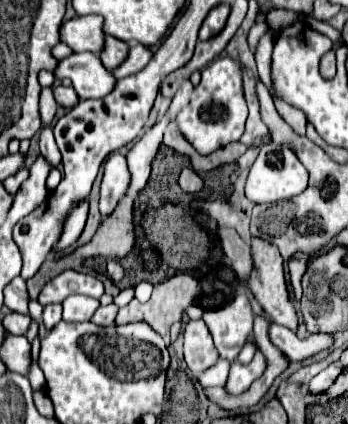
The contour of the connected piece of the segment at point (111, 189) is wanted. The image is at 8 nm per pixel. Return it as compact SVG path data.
M112 153L104 163L104 179L100 187L100 213L102 217L112 215L118 201L126 195L130 187L130 171L126 165L126 157L120 153Z

